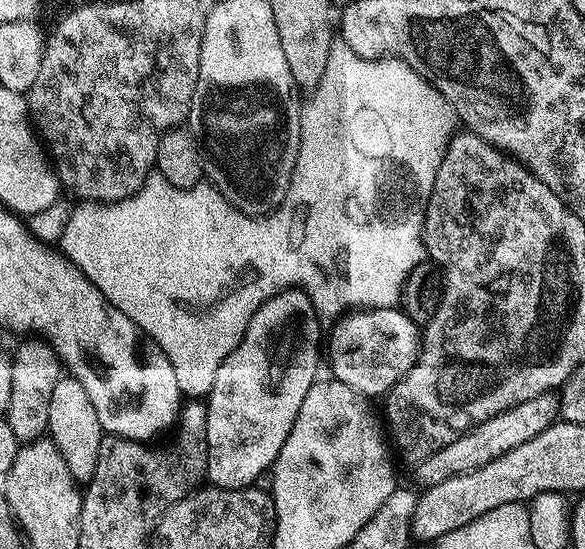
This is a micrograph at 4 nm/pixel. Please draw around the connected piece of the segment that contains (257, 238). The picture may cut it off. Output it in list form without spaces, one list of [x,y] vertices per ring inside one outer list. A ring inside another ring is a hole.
[[[342,39],[332,44],[329,63],[325,63],[325,75],[321,75],[321,83],[308,97],[311,98],[304,103],[303,114],[298,114],[297,117],[299,150],[289,191],[285,191],[285,199],[268,216],[250,217],[237,211],[210,183],[200,183],[191,189],[178,189],[164,177],[151,175],[132,197],[110,203],[76,204],[72,208],[71,218],[65,223],[65,231],[59,236],[57,245],[63,256],[72,261],[98,287],[101,295],[105,295],[108,305],[129,315],[129,319],[137,323],[139,330],[146,337],[152,337],[157,347],[165,351],[169,363],[173,363],[173,372],[177,375],[177,383],[184,398],[206,398],[211,391],[213,375],[217,375],[217,367],[221,367],[224,359],[243,342],[247,324],[249,319],[253,319],[257,307],[283,289],[302,289],[309,295],[320,318],[335,319],[352,307],[390,309],[398,306],[408,273],[424,264],[423,210],[426,209],[427,200],[433,191],[433,179],[437,179],[437,167],[441,167],[441,159],[445,155],[447,145],[457,132],[454,107],[448,103],[441,91],[437,91],[435,85],[425,80],[417,71],[413,71],[413,67],[409,67],[398,57],[384,55],[377,61],[367,61],[357,56]]]

